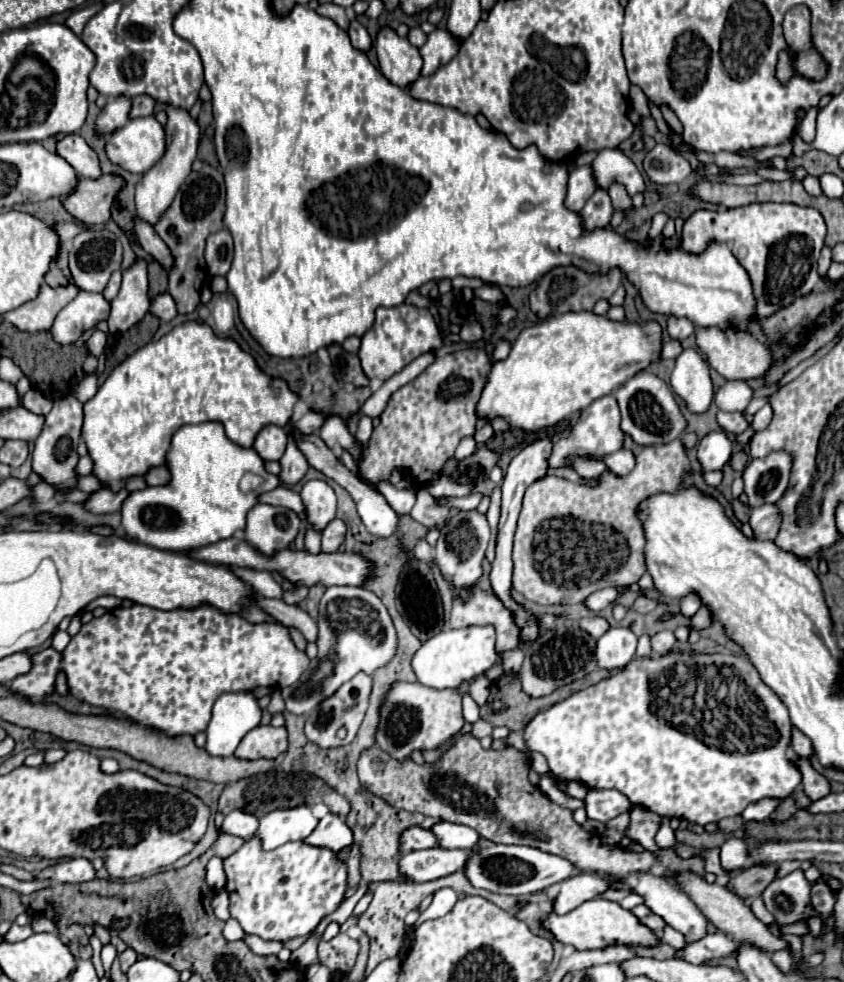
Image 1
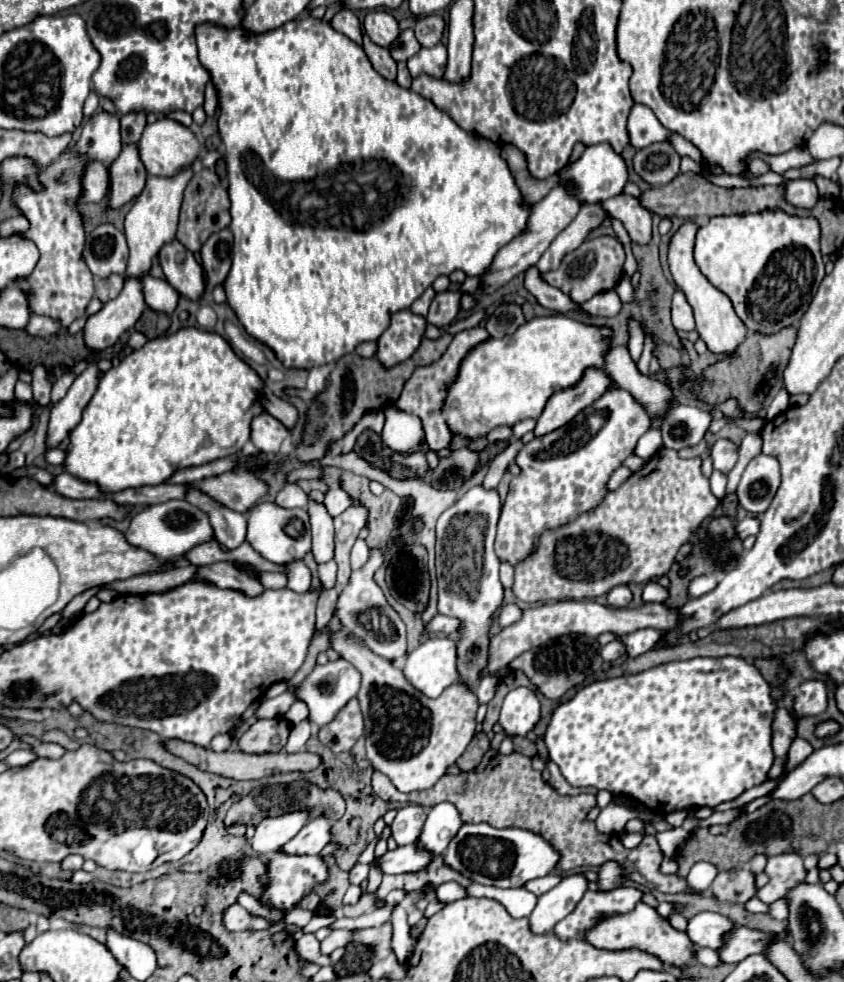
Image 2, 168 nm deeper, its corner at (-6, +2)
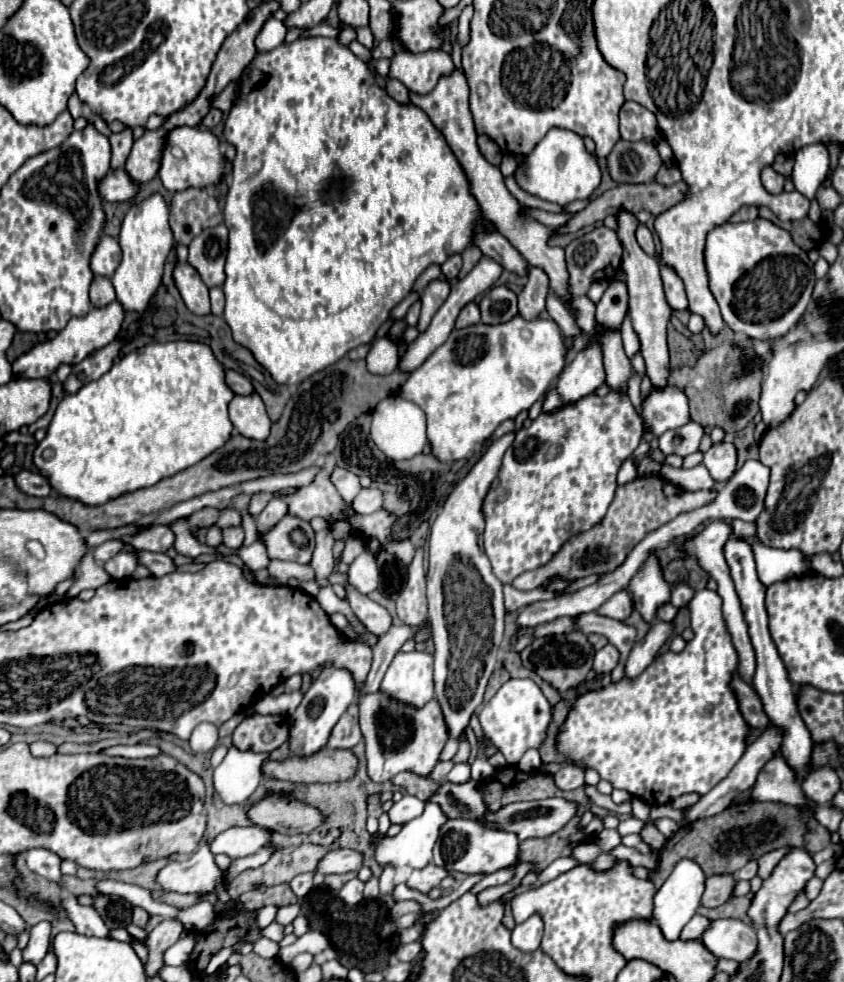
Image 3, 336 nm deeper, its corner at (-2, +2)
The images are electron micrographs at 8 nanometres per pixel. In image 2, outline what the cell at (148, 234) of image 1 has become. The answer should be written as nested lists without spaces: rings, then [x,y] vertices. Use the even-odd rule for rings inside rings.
[[[181,242],[165,244],[159,254],[163,272],[167,282],[185,298],[197,302],[205,294],[205,280],[203,280],[203,268],[197,262],[195,254],[187,250]]]

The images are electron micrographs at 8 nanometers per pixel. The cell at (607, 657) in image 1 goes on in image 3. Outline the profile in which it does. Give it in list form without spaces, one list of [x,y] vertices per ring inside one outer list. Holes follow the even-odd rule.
[[[607,644],[607,646],[603,646],[603,648],[595,654],[595,664],[593,664],[593,668],[595,668],[599,674],[611,672],[611,670],[615,668],[617,660],[619,660],[617,648],[611,646],[611,644]]]

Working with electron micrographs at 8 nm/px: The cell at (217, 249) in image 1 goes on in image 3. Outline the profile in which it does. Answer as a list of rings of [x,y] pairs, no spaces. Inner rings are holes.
[[[223,224],[201,232],[189,244],[189,264],[201,274],[201,280],[209,288],[223,284],[225,256],[227,256],[227,228]]]

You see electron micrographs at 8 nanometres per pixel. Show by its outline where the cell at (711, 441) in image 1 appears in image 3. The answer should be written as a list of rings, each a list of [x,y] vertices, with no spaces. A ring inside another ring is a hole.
[[[729,442],[713,444],[705,452],[703,466],[709,470],[709,474],[715,478],[715,482],[723,482],[723,480],[731,478],[731,474],[735,472],[735,464],[737,464],[737,452],[735,452],[735,446]]]

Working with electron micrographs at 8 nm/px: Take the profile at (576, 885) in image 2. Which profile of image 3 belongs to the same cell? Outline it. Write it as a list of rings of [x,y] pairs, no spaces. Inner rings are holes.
[[[533,914],[529,920],[513,928],[511,942],[515,944],[515,948],[523,952],[531,952],[539,948],[541,938],[543,938],[543,918],[539,914]]]

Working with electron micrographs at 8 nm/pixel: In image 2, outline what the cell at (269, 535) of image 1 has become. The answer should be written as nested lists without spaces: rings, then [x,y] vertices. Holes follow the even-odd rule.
[[[259,504],[249,512],[249,528],[247,542],[267,560],[277,564],[289,564],[293,560],[301,560],[311,550],[311,526],[309,514],[303,508],[281,508],[277,504]]]

